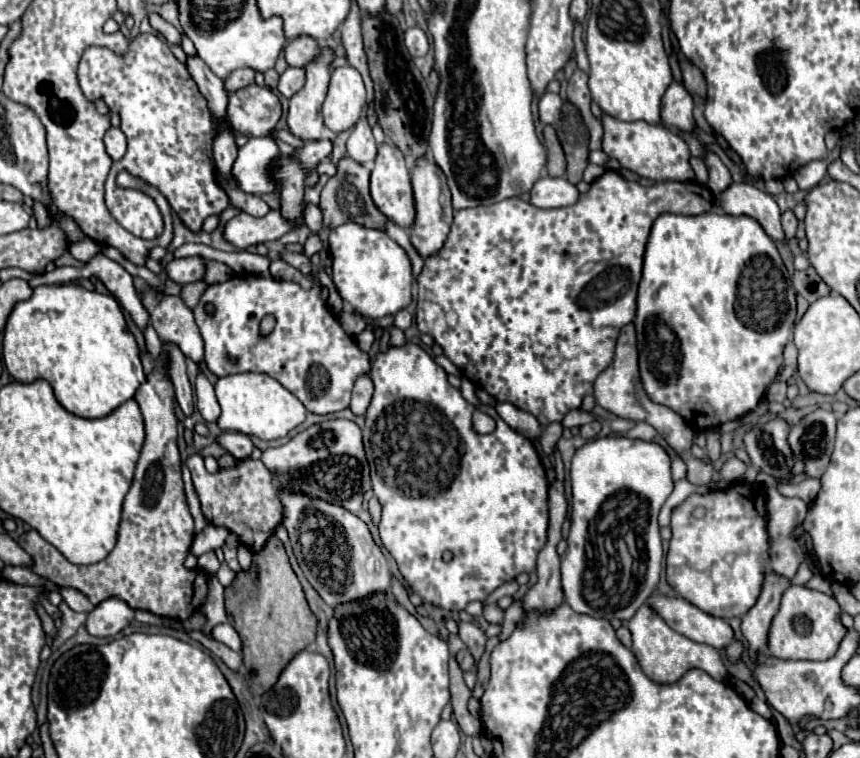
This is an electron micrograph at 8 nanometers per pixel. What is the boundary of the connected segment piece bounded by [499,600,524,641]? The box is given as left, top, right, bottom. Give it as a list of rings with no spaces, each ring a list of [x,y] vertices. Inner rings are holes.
[[[521,600],[514,601],[512,605],[507,610],[505,610],[502,630],[499,635],[500,641],[507,639],[511,635],[518,622],[522,619],[523,614],[524,610]]]

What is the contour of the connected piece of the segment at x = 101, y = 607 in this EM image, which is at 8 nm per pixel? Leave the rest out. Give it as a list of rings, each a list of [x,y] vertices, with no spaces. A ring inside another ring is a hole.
[[[117,597],[101,601],[89,615],[87,615],[87,631],[95,637],[113,637],[123,631],[133,621],[135,611]]]

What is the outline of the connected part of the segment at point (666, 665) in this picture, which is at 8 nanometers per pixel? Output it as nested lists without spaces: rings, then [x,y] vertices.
[[[643,605],[637,609],[637,613],[627,621],[627,627],[633,635],[633,647],[631,651],[635,653],[641,669],[645,671],[645,675],[659,683],[659,685],[667,685],[667,683],[675,683],[679,681],[689,669],[701,669],[707,675],[711,675],[715,681],[727,681],[729,673],[719,657],[719,651],[713,649],[711,645],[699,645],[695,641],[689,641],[689,637],[675,633],[649,605]]]

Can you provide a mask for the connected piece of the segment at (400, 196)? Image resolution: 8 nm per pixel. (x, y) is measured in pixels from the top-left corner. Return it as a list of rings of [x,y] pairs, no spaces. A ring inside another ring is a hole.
[[[383,143],[379,147],[377,159],[375,159],[375,169],[371,171],[371,197],[375,207],[395,225],[399,227],[411,227],[415,221],[415,201],[413,201],[413,189],[411,189],[411,177],[405,165],[403,153],[391,145]]]

